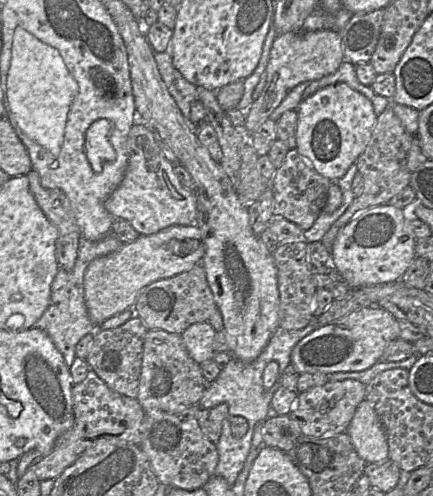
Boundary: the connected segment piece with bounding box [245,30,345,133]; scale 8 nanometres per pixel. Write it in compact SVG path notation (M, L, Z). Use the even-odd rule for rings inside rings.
M336 30L288 32L275 37L265 70L266 85L247 110L245 127L254 133L295 86L334 73L345 61L341 33Z

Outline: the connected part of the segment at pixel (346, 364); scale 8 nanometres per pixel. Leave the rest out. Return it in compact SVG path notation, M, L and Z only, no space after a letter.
M362 307L334 322L318 326L292 349L291 363L299 373L360 372L378 361L388 344L399 338L398 319L378 307Z

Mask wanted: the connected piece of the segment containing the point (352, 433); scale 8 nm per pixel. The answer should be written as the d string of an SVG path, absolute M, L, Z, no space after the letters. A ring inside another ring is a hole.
M364 399L357 407L346 433L358 455L367 463L389 459L389 446L382 423L371 403Z

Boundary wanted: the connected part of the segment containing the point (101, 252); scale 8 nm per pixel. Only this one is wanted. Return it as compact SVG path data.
M113 231L98 241L90 241L81 237L73 268L69 271L60 267L58 269L51 286L49 305L33 327L39 328L49 335L56 348L63 355L68 368L71 367L76 357L75 349L79 340L89 333L94 333L97 327L90 320L85 303L84 277L86 269L91 261L119 250L122 245L123 243Z

